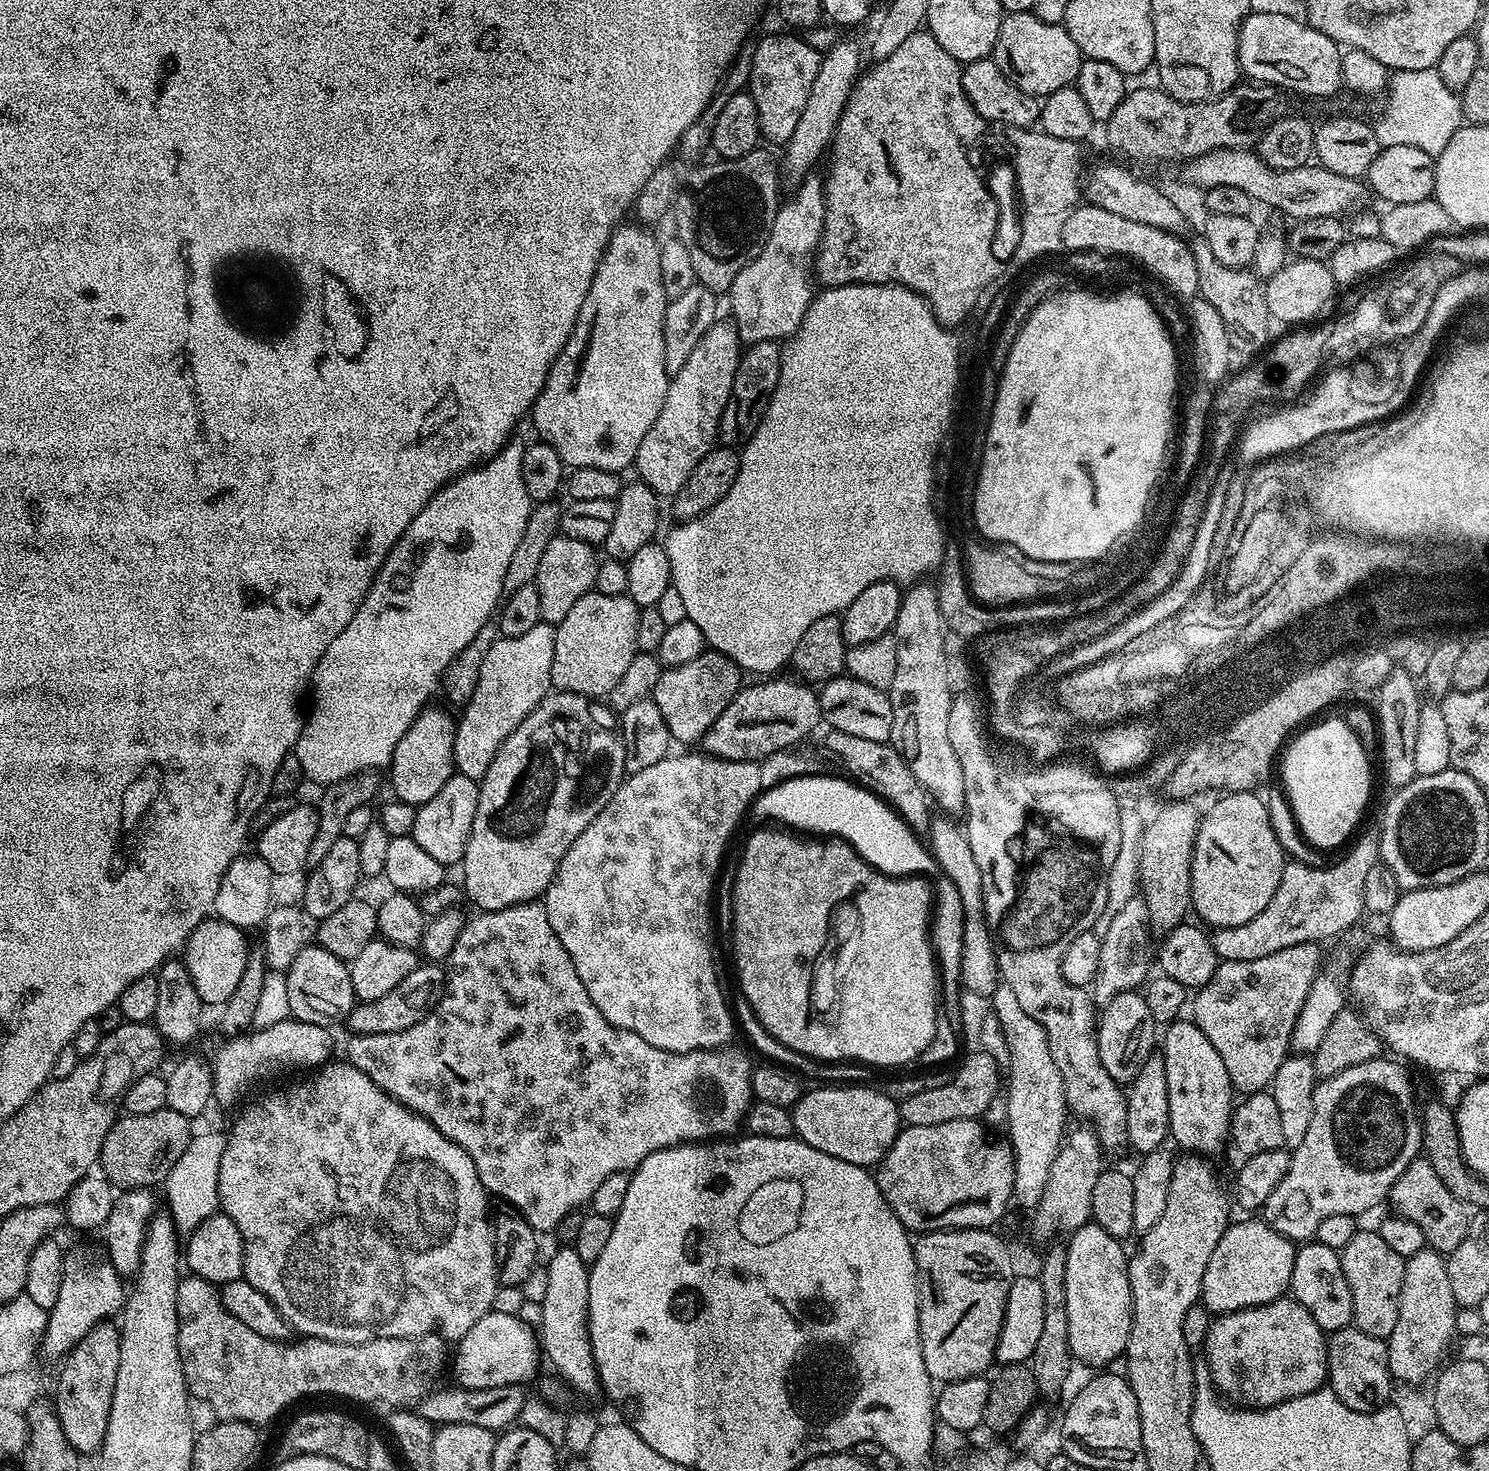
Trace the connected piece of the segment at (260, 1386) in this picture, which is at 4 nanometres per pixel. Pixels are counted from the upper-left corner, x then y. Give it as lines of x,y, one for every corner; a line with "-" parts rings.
193,1274
185,1275
181,1279
178,1286
178,1350
182,1358
182,1370
188,1383
189,1393
195,1399
197,1396
198,1399
205,1400
217,1412
217,1417
220,1420
241,1420
253,1426
268,1424
283,1408
290,1407
295,1400
300,1400
303,1396
345,1396
346,1399
357,1400
360,1404
380,1403
392,1404
388,1406
416,1406
429,1392
437,1387
436,1379
443,1372
445,1375
446,1365
450,1360
449,1341
436,1332
427,1332
424,1336
411,1336
410,1338
374,1338
370,1342
362,1342
361,1344
335,1344
332,1340
318,1340
315,1338
300,1338
297,1344
292,1343
262,1338
262,1334
254,1334
254,1330
250,1330
250,1326
246,1326
246,1322
234,1318
234,1314
230,1314
226,1310
226,1306
220,1301
217,1285

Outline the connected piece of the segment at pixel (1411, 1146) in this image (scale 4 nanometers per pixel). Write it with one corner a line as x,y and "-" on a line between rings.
1377,1058
1362,1062
1362,1066
1350,1066
1342,1074
1321,1079
1314,1090
1314,1114
1310,1114
1310,1126
1306,1138
1291,1149
1290,1170
1282,1182
1278,1182
1274,1194
1266,1198
1262,1219
1278,1234
1293,1242
1308,1242
1315,1237
1318,1222
1334,1214
1359,1217
1375,1204
1384,1204
1388,1191
1398,1182
1402,1170
1421,1155
1424,1142
1422,1112
1416,1108
1416,1092
1412,1080
1395,1059

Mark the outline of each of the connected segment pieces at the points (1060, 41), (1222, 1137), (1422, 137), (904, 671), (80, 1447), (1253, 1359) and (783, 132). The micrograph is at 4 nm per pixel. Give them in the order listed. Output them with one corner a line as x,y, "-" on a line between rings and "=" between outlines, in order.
1032,11
1010,12
1005,15
998,30
998,38
991,59
995,60
998,70
1002,70
1002,74
1006,74
1006,78
1010,78
1014,86
1018,86
1018,90
1037,98
1048,97
1055,91
1075,85
1082,63
1080,48
1074,42
1074,38
1070,38
1063,24
1042,22
1042,18
1035,16
=
1188,1018
1175,1020
1162,1032
1162,1055
1166,1066
1166,1094
1170,1094
1170,1133
1171,1143
1176,1143
1180,1150
1188,1154
1199,1154
1205,1158
1213,1158
1229,1143
1232,1131
1232,1114
1234,1111
1234,1089
1230,1082
1230,1074
1226,1070
1226,1062
1214,1050
1210,1038
1198,1030
1195,1022
=
1435,68
1393,71
1386,89
1387,96
1388,105
1384,113
1372,124
1381,148
1418,146
1418,150
1426,150
1426,154
1435,158
1446,150
1446,142
1450,142
1450,138
1454,138
1456,131
1462,127
1464,115
1459,95
1442,82
=
913,583
901,595
894,635
898,642
898,667
894,669
894,682
887,691
892,703
890,743
902,754
906,766
910,766
910,774
918,778
931,803
936,808
940,807
941,813
963,813
965,786
962,765
958,762
958,754
954,754
954,746
950,746
949,733
954,688
944,684
944,648
940,648
940,642
946,633
939,613
935,583
=
115,1323
96,1324
85,1337
72,1348
63,1361
60,1381
56,1384
54,1407
62,1422
66,1442
78,1454
99,1453
106,1438
106,1426
110,1422
110,1406
114,1398
114,1382
118,1382
118,1358
120,1357
120,1329
=
1281,1298
1253,1308
1217,1315
1202,1345
1203,1355
1219,1391
1229,1396
1233,1405
1246,1408
1269,1408
1325,1387
1328,1379
1328,1342
1323,1328
1314,1322
1310,1310
1295,1298
=
799,35
764,36
752,48
752,73
746,85
754,104
758,106
758,122
763,139
786,142
802,118
806,98
810,98
810,86
818,78
821,53
816,52

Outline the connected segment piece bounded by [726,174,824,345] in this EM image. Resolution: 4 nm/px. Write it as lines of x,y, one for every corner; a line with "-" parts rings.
809,174
799,181
800,189
792,197
781,203
774,218
774,226
766,238
766,246
758,254
758,258
750,261
734,278
726,299
732,307
730,319
736,325
741,341
745,345
757,344
763,340
777,342
787,341
794,335
806,310
812,304
814,295
814,261
816,248
820,244
820,235
824,229
824,180

